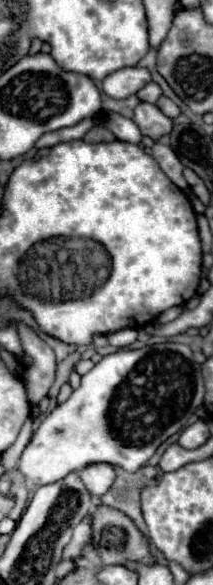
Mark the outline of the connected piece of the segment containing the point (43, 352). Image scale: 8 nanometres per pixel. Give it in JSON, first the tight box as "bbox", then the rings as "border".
{"bbox":[19,327,57,405],"border":[[[19,327],[19,337],[21,337],[21,345],[25,349],[25,353],[31,357],[31,367],[25,371],[23,381],[25,387],[29,387],[29,401],[31,405],[39,405],[39,401],[43,397],[47,397],[51,385],[55,383],[55,371],[57,371],[57,359],[53,349],[41,339],[37,337],[31,329]]]}

